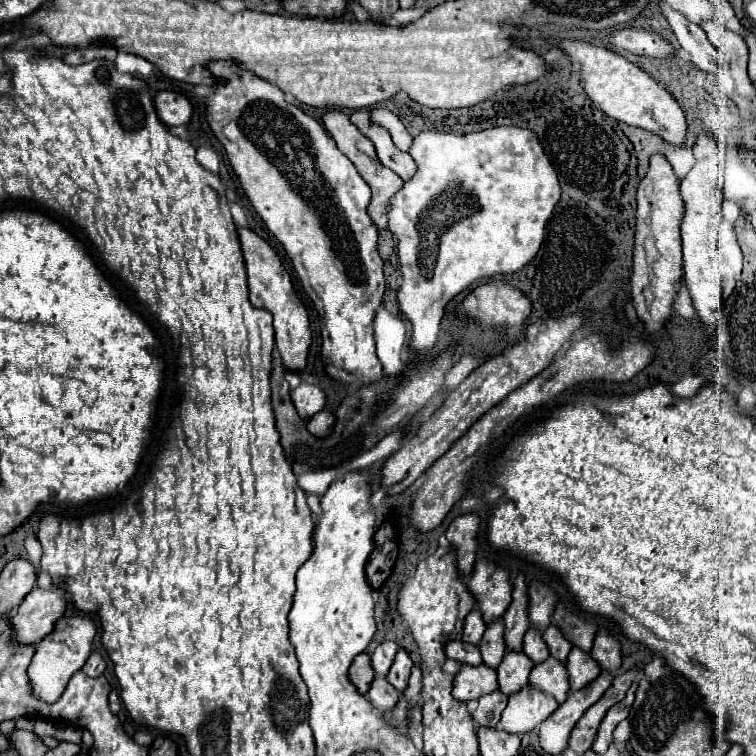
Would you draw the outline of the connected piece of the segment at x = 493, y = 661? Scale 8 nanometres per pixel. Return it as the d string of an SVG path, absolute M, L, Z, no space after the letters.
M503 617L491 621L491 625L487 627L481 643L479 643L479 649L481 649L481 655L483 655L483 663L489 665L489 667L497 667L501 663L501 657L505 655L505 625L503 625Z

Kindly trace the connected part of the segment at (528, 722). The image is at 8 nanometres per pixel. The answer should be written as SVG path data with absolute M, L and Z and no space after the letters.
M527 683L521 691L509 695L509 703L501 717L503 729L509 733L527 733L545 721L557 707L559 703L551 695Z

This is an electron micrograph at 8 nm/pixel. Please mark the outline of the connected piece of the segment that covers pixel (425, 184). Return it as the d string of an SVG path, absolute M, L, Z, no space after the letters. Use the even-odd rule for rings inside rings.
M493 127L493 129L485 129L485 131L477 131L477 133L467 133L467 135L453 135L453 133L439 133L439 131L429 131L429 133L421 133L413 139L413 147L411 147L411 157L417 163L417 173L413 175L413 179L409 179L403 189L399 193L393 195L393 199L389 201L389 231L399 239L399 265L401 265L401 273L403 273L403 283L397 291L397 301L399 301L399 311L407 317L407 321L411 323L411 341L409 341L409 351L413 355L427 355L437 341L437 333L439 333L439 323L441 317L445 313L445 305L459 295L463 289L467 289L473 281L483 279L483 277L493 277L493 275L505 275L505 273L515 273L519 269L523 269L527 263L531 263L545 239L545 225L561 197L561 187L559 187L559 179L557 173L551 165L551 161L547 159L543 147L539 145L539 139L535 137L533 131L529 129L521 129L521 127ZM459 207L471 207L473 211L467 217L459 219ZM439 223L451 223L439 237Z

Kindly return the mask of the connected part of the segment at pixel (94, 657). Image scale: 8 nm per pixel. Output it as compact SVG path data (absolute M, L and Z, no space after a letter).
M79 613L79 615L63 617L63 619L57 621L55 629L49 635L45 635L43 641L37 645L37 651L35 651L33 661L29 665L29 677L31 677L33 693L37 693L37 697L41 697L47 703L57 701L61 697L65 685L69 683L71 675L75 671L79 671L83 665L85 665L83 671L89 677L99 677L105 671L105 659L101 657L101 653L97 653L97 651L91 653L95 633L97 633L97 625L95 625L95 621L93 621L91 615Z

